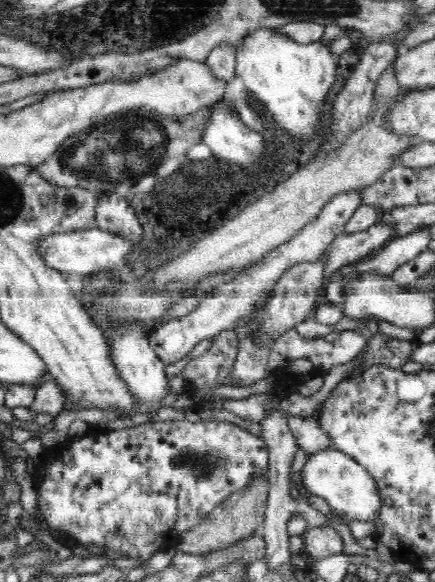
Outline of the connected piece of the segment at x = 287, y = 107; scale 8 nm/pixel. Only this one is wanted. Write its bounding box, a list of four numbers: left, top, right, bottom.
[235,29,338,138]

